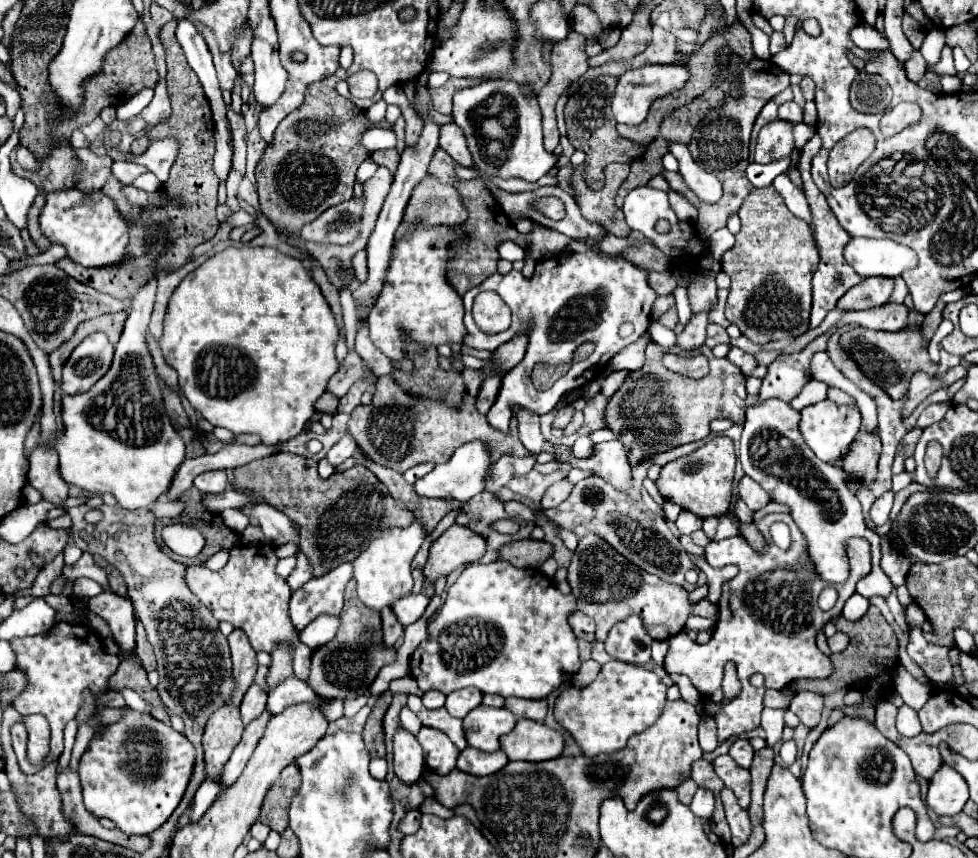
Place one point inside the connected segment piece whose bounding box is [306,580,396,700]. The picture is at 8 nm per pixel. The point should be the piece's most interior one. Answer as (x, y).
(345, 667)

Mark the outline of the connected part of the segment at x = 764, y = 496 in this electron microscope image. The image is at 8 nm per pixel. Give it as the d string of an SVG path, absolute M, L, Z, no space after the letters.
M744 476L738 484L738 490L740 490L740 498L748 504L750 510L760 510L764 508L766 504L772 502L772 498L768 496L768 492L764 492L764 488L760 488L760 484L756 484L752 478Z

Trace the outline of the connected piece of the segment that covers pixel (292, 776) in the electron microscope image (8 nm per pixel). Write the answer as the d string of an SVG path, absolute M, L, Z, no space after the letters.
M290 764L282 770L280 778L268 790L262 802L260 822L268 824L272 830L282 834L288 828L288 806L292 802L292 796L296 796L298 788L300 788L300 770L296 764Z

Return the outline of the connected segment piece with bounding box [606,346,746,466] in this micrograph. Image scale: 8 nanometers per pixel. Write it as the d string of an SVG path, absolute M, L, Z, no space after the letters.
M702 346L698 352L710 360L710 372L702 380L676 372L670 372L670 380L664 382L654 382L648 376L632 376L612 396L606 408L606 424L610 430L622 432L620 440L632 452L630 466L636 466L644 456L706 438L710 422L716 418L730 418L734 424L744 424L746 376L732 362L716 358L708 346Z

